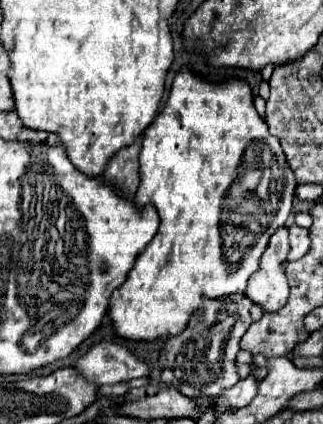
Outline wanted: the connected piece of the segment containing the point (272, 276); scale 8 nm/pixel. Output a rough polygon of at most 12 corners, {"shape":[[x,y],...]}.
{"shape":[[287,227],[271,235],[249,277],[245,295],[263,311],[277,311],[289,297],[283,263]]}

